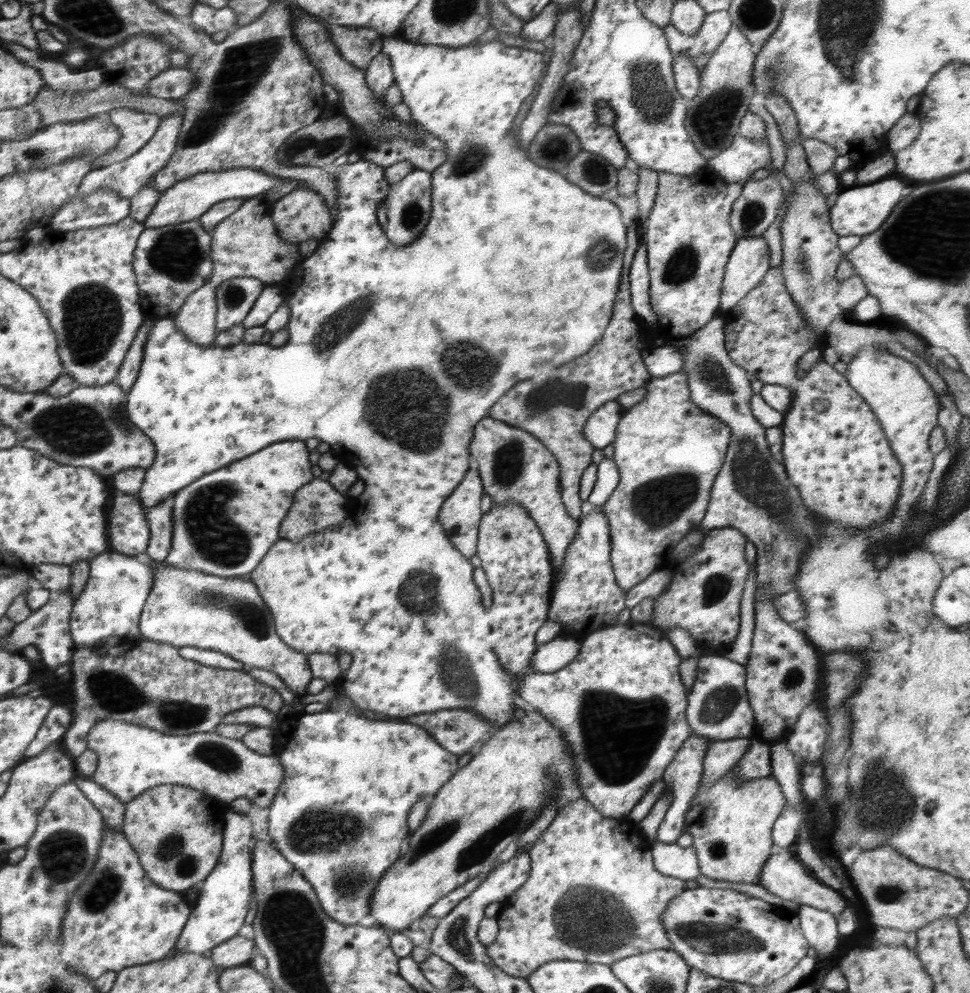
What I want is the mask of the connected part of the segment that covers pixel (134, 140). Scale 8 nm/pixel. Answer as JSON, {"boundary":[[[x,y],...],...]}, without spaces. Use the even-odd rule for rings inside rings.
{"boundary":[[[114,108],[107,112],[106,116],[118,127],[121,140],[116,148],[93,162],[93,169],[110,166],[140,151],[150,141],[150,138],[153,138],[162,119],[152,113],[126,108]]]}

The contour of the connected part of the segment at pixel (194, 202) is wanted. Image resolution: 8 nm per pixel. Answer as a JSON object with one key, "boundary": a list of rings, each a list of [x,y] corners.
{"boundary":[[[250,167],[200,173],[182,180],[181,183],[176,183],[173,187],[161,193],[160,200],[143,223],[145,228],[160,228],[169,224],[180,224],[181,222],[199,219],[214,203],[229,198],[248,199],[257,194],[264,194],[269,188],[274,188],[283,181],[286,180],[269,177],[262,171],[255,171]]]}

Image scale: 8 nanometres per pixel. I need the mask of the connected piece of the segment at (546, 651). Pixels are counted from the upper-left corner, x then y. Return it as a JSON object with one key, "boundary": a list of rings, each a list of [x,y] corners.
{"boundary":[[[556,637],[550,642],[535,647],[531,667],[542,674],[562,672],[579,653],[581,642],[570,637]]]}

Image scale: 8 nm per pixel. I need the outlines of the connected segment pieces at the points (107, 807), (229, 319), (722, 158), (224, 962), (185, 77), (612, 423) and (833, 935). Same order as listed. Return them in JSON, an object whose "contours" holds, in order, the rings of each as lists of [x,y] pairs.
{"contours":[[[[75,770],[72,782],[77,784],[82,793],[97,808],[102,808],[102,812],[106,812],[105,828],[113,828],[113,830],[121,830],[125,822],[125,804],[106,788],[102,788],[91,776],[83,775]]],[[[248,275],[224,280],[215,290],[217,332],[224,332],[240,324],[261,295],[264,286],[259,279]]],[[[736,136],[730,147],[707,161],[726,182],[747,182],[749,176],[771,162],[769,142],[752,142]]],[[[239,935],[225,940],[210,952],[210,960],[219,972],[226,968],[249,964],[255,942]]],[[[171,67],[158,74],[158,77],[152,78],[146,94],[180,101],[193,86],[195,86],[194,76],[190,70]]],[[[614,399],[605,402],[598,410],[592,413],[584,427],[586,440],[596,449],[603,449],[613,444],[617,426],[624,408]]],[[[801,905],[797,915],[803,935],[809,946],[816,951],[818,963],[830,961],[830,957],[840,948],[837,917],[808,905]]]]}

